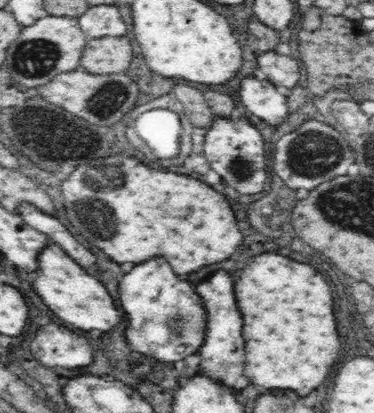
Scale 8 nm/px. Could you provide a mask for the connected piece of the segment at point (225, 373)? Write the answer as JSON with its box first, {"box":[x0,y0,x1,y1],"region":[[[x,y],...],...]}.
{"box":[197,271,249,389],"region":[[[217,271],[205,283],[197,285],[197,293],[205,301],[205,309],[209,313],[207,321],[207,337],[201,347],[201,361],[198,373],[213,379],[221,379],[225,385],[233,389],[243,389],[249,385],[249,379],[243,373],[245,367],[245,339],[243,339],[243,317],[237,309],[235,299],[235,283],[227,271]]]}

